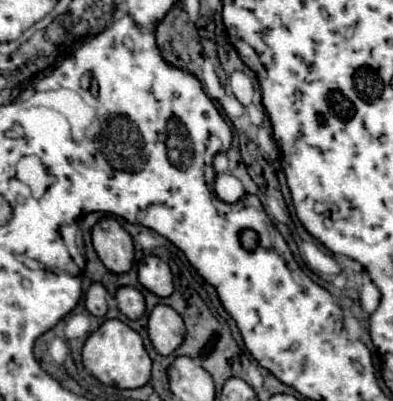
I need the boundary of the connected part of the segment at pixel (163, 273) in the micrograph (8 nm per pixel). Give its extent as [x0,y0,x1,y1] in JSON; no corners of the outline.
[139,256,173,296]

